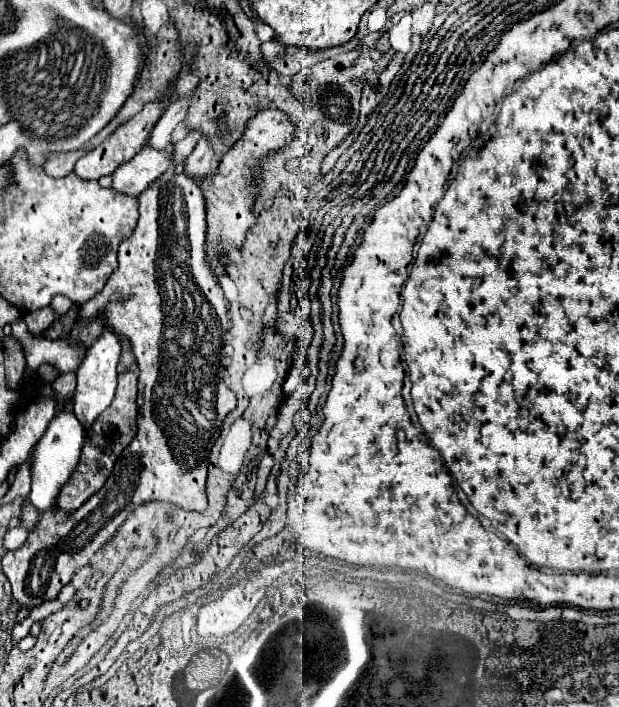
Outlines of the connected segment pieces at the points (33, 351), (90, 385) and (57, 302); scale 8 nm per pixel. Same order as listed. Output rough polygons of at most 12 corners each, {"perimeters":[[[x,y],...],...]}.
{"perimeters":[[[19,318],[11,322],[27,368],[51,364],[75,372],[85,354],[65,340],[35,340]],[[105,330],[77,370],[73,414],[85,430],[109,408],[119,338]],[[63,294],[53,298],[53,310],[63,316],[71,306],[71,298]]]}

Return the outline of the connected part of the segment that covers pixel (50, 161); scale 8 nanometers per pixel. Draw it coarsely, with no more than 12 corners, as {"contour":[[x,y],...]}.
{"contour":[[83,150],[51,153],[43,168],[61,178],[73,170]]}

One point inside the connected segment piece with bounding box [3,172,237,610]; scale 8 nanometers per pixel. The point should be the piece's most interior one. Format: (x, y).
(163, 297)

